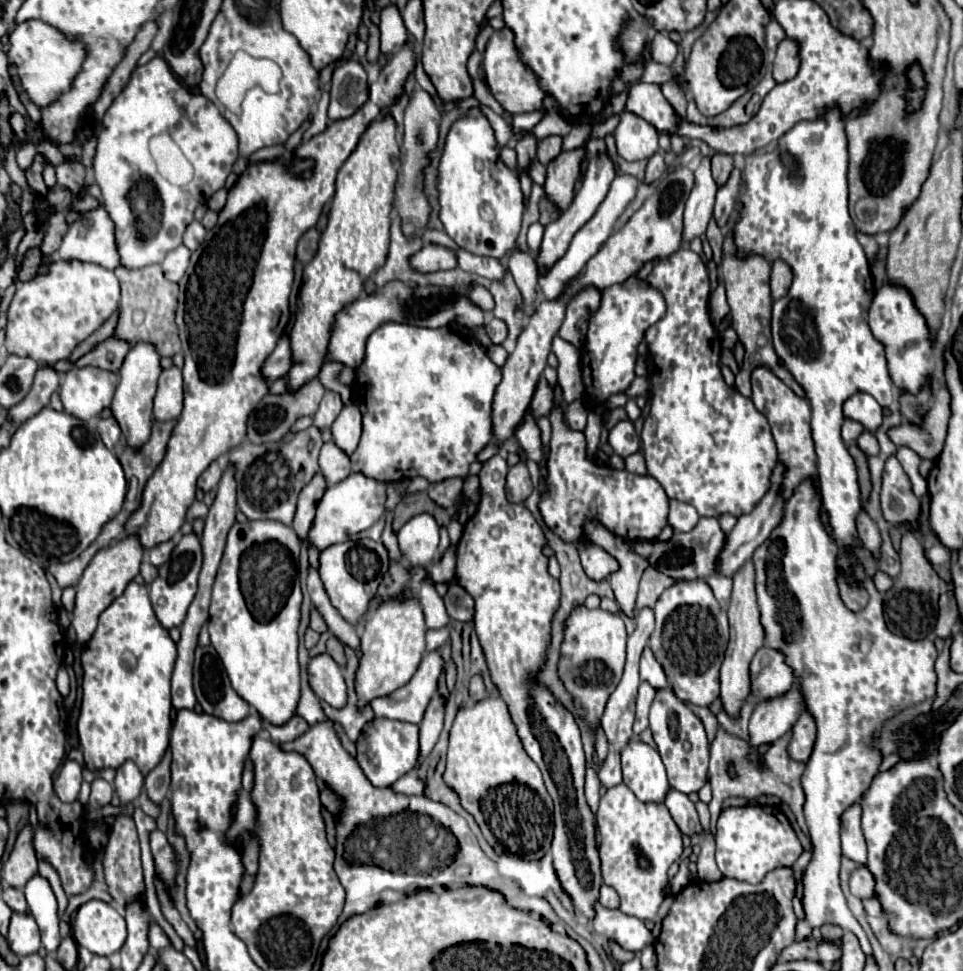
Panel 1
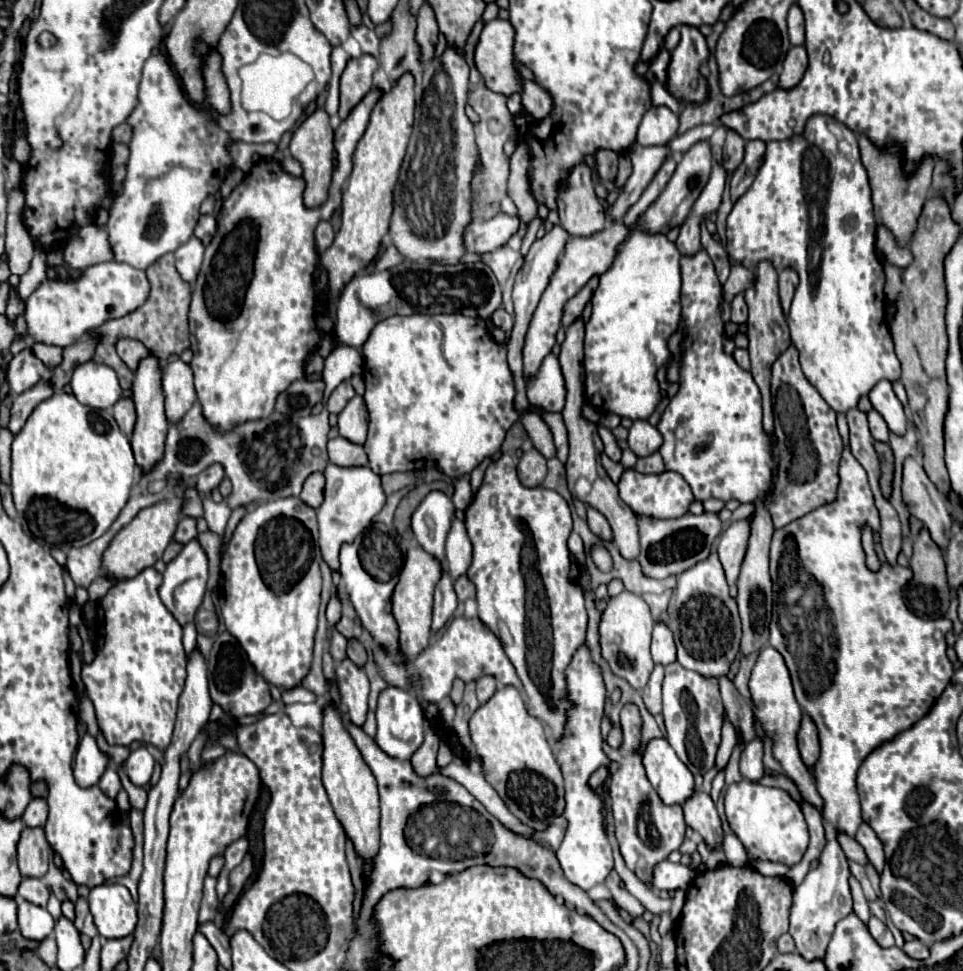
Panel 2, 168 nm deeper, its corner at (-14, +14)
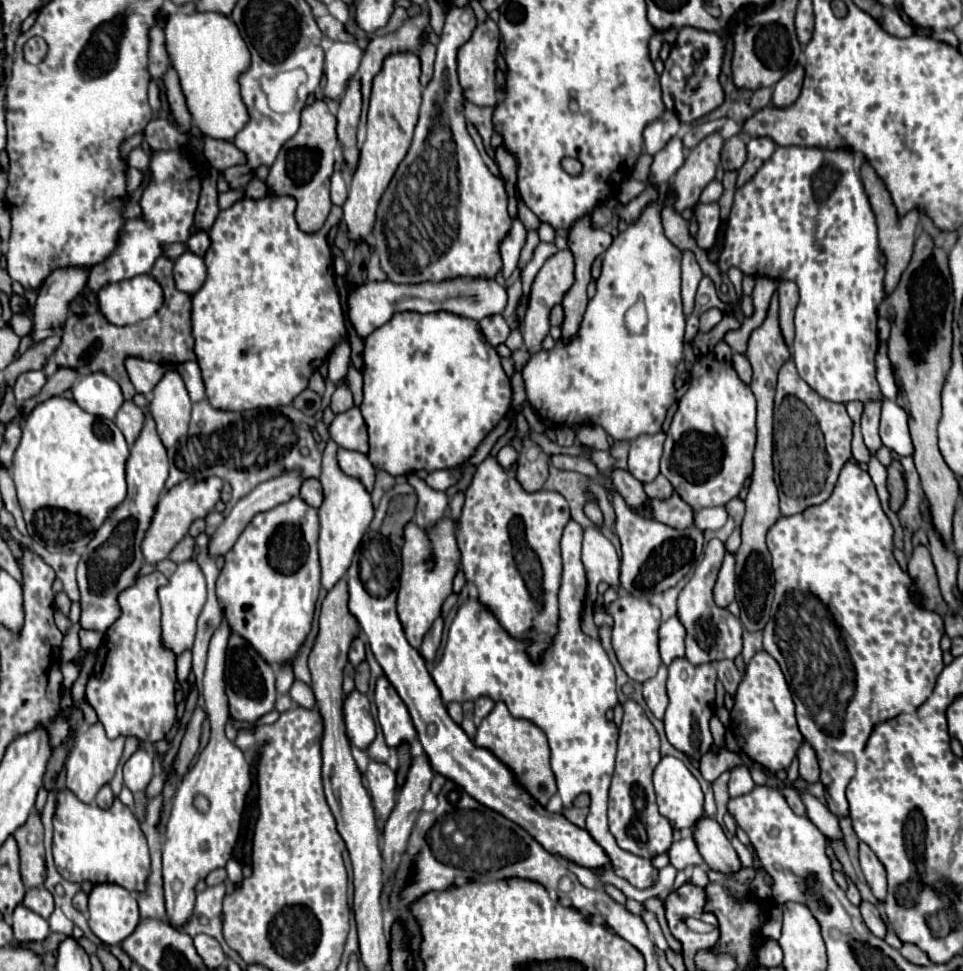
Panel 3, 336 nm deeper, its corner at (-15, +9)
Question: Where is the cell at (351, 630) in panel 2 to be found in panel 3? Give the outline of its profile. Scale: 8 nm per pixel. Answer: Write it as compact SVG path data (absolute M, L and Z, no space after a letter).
M356 637L350 645L350 653L348 653L348 659L352 661L352 665L358 665L362 659L364 659L364 641L360 637Z

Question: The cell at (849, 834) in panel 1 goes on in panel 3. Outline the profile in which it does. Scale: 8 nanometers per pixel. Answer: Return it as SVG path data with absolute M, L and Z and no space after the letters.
M860 843L860 867L862 867L862 873L868 881L874 897L878 901L884 901L884 897L886 897L886 869L866 843Z

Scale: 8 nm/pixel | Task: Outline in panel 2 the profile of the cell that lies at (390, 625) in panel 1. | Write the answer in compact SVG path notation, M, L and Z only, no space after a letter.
M419 546L407 550L405 566L399 574L399 582L397 582L395 592L393 592L393 616L399 624L399 632L401 632L399 644L401 644L401 650L407 658L417 656L429 644L433 590L435 590L437 582L441 580L441 576L443 576L443 562L435 560L435 556L431 556L429 552L425 552Z

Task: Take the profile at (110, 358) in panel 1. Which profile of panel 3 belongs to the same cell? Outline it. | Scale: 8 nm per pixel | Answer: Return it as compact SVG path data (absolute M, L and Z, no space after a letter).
M128 357L124 365L126 365L128 377L134 383L136 391L142 393L142 395L150 395L152 389L156 387L156 383L166 373L166 367L164 365L152 363L152 361L144 361L140 357Z

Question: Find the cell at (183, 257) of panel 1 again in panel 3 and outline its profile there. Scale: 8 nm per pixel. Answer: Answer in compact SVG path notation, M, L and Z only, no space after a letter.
M186 249L176 261L174 261L174 281L176 287L184 293L194 295L206 279L206 265L204 259Z

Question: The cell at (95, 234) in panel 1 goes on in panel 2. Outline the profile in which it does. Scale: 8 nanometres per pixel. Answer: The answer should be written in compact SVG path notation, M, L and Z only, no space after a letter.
M95 224L83 226L73 236L73 240L67 242L63 250L65 266L73 270L83 270L83 268L89 268L91 264L107 262L111 258L113 254L107 240L107 232L105 228L97 228Z

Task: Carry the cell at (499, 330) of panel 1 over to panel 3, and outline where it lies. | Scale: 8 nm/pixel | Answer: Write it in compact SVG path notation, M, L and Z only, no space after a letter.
M492 315L492 317L486 317L484 321L480 321L480 331L492 347L498 347L500 343L504 343L508 339L510 325L506 323L506 319L502 315Z

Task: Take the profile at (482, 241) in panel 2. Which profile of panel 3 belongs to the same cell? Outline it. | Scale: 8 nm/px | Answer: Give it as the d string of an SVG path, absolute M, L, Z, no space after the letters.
M514 219L512 221L512 227L508 231L508 235L500 241L500 255L502 255L502 269L504 273L510 277L510 273L516 269L518 265L518 257L520 257L520 251L526 243L526 229L524 225Z

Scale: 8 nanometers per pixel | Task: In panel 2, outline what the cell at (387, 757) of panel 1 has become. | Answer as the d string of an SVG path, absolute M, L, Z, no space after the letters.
M387 686L379 694L379 704L377 704L377 736L375 736L375 742L377 742L377 746L383 752L387 752L393 758L409 760L413 756L413 752L423 742L423 724L425 724L423 708L421 708L419 700L415 700L415 696L411 696L411 692L403 692L403 688L391 688L391 686Z

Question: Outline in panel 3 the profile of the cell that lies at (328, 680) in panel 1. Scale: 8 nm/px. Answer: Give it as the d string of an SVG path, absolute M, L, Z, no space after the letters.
M358 689L348 693L348 697L344 699L344 723L350 743L366 751L376 737L376 725L370 713L368 697L362 695Z

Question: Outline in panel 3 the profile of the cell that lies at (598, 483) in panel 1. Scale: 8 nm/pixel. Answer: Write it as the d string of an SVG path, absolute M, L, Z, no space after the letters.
M672 493L668 499L646 499L634 511L646 519L672 525L674 529L686 529L694 523L692 507L686 501L682 501L678 493Z

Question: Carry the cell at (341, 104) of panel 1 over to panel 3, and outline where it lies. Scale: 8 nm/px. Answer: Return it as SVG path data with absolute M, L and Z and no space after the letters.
M350 79L344 91L344 99L340 99L338 105L338 139L342 141L342 151L344 159L350 167L356 165L358 161L358 149L356 149L356 129L358 129L358 119L362 111L362 91L360 91L360 81Z

